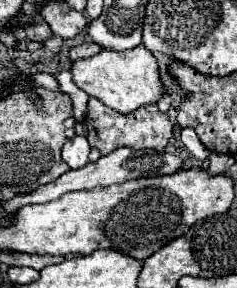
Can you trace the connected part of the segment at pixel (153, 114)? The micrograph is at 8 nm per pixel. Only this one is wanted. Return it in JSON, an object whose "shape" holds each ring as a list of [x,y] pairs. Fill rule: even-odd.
{"shape":[[[96,98],[88,100],[88,114],[86,114],[84,124],[88,128],[90,146],[98,148],[102,156],[114,152],[120,146],[128,146],[128,148],[136,148],[136,150],[164,150],[173,131],[173,124],[169,120],[169,116],[158,112],[158,108],[154,104],[138,108],[136,112],[130,112],[130,114],[120,114],[120,112],[100,104],[100,100],[96,100]]]}

